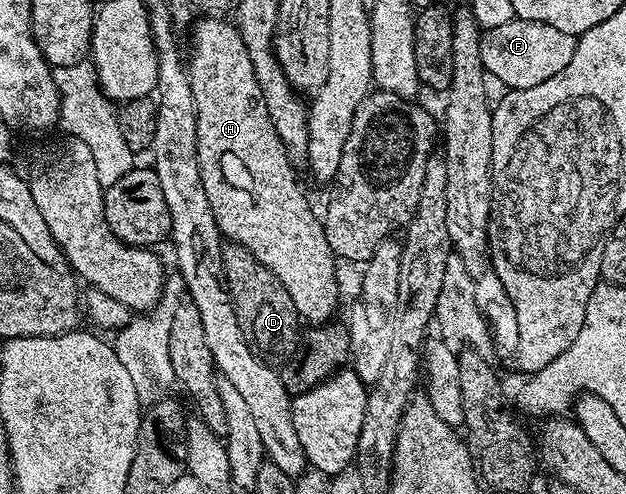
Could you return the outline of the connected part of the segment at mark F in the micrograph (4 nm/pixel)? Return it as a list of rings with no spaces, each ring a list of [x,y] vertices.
[[[515,19],[482,33],[480,59],[483,69],[487,73],[496,75],[506,85],[507,90],[527,89],[528,87],[536,87],[536,83],[544,83],[544,79],[552,79],[552,75],[556,75],[556,71],[564,71],[564,67],[568,67],[568,62],[572,59],[577,46],[578,43],[573,33],[556,31],[556,27],[545,25],[539,21]]]

